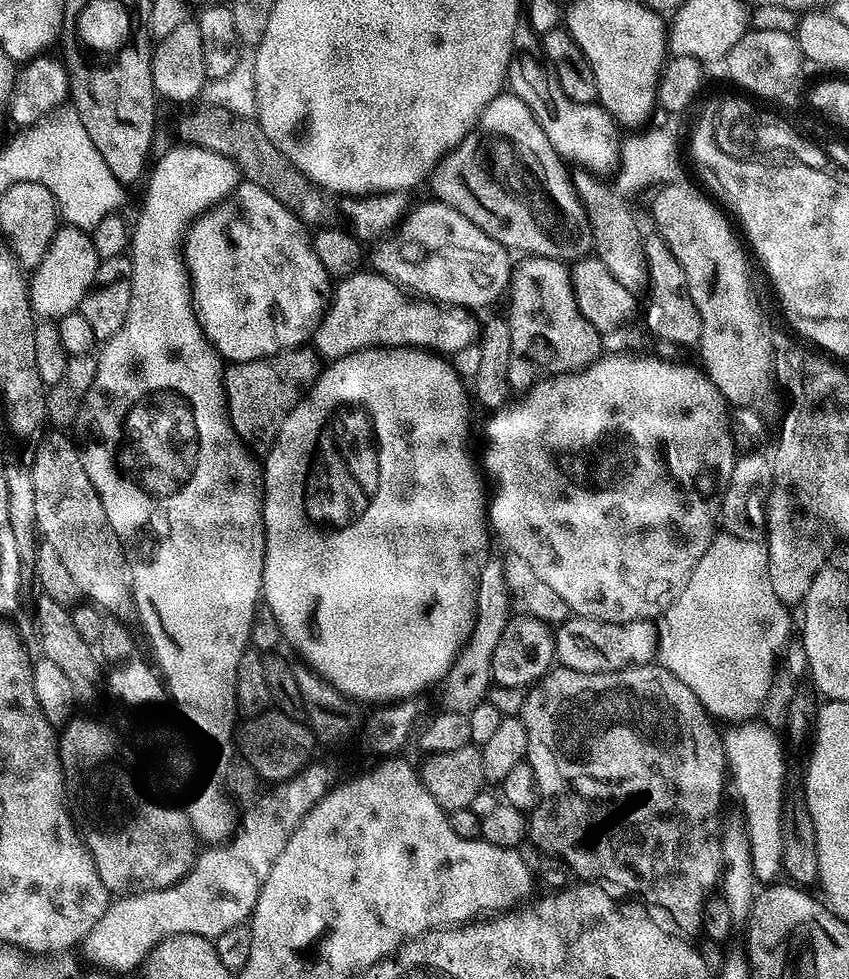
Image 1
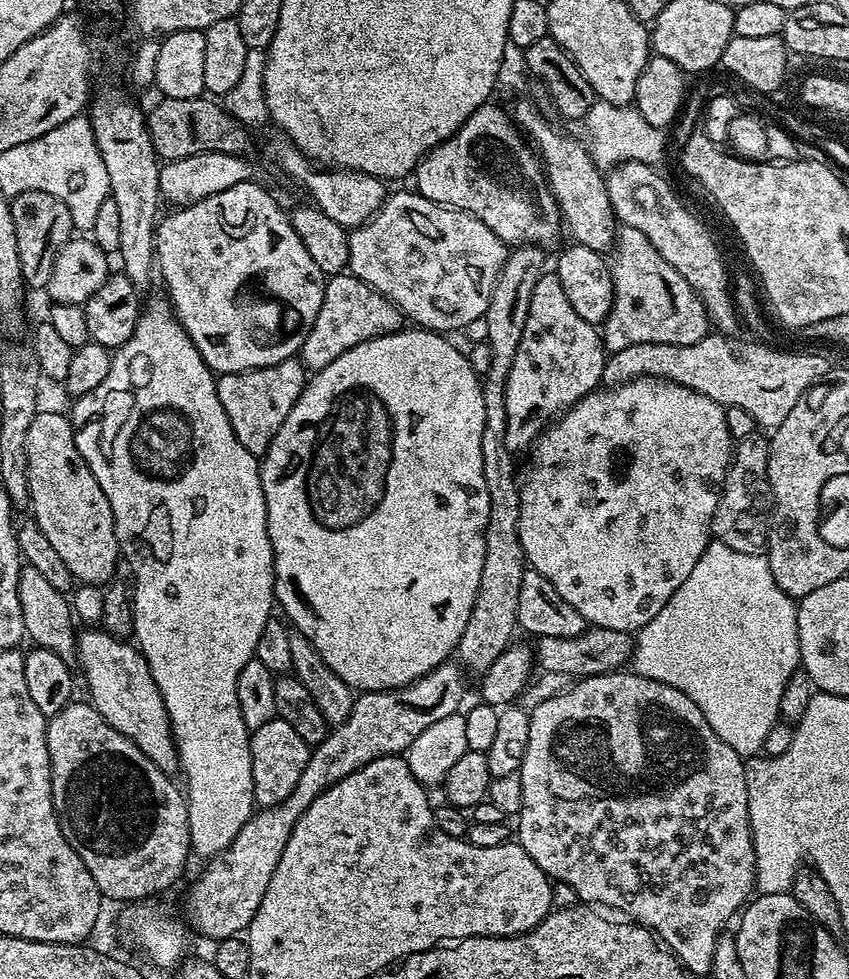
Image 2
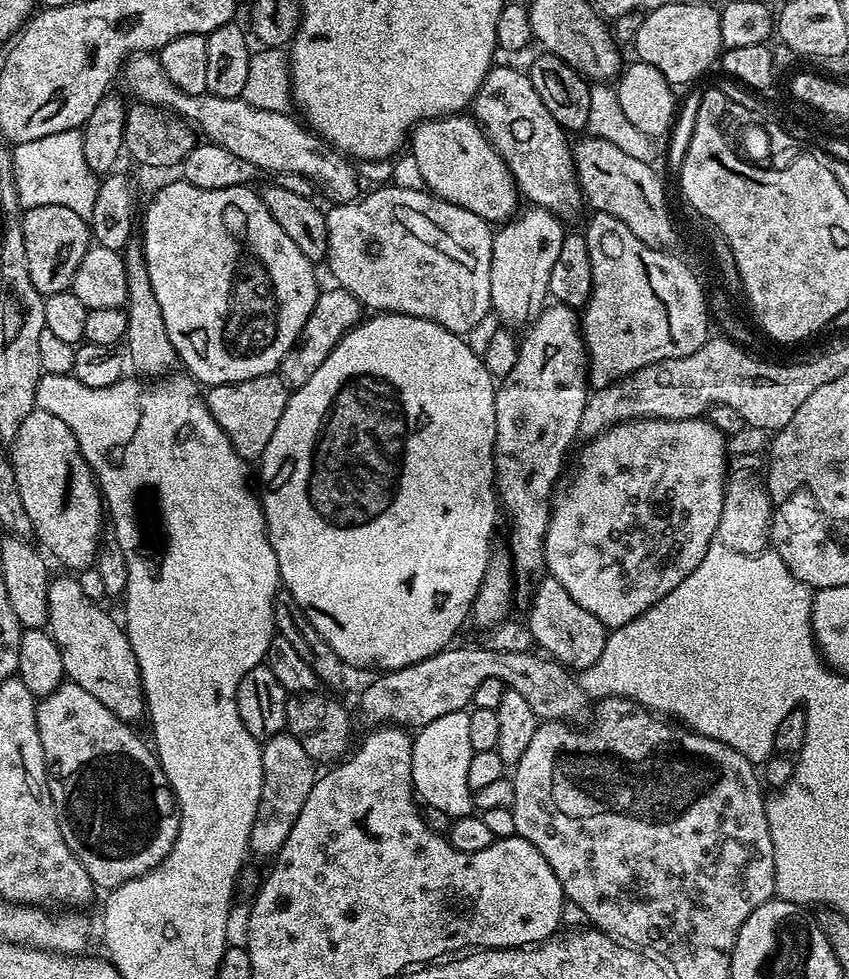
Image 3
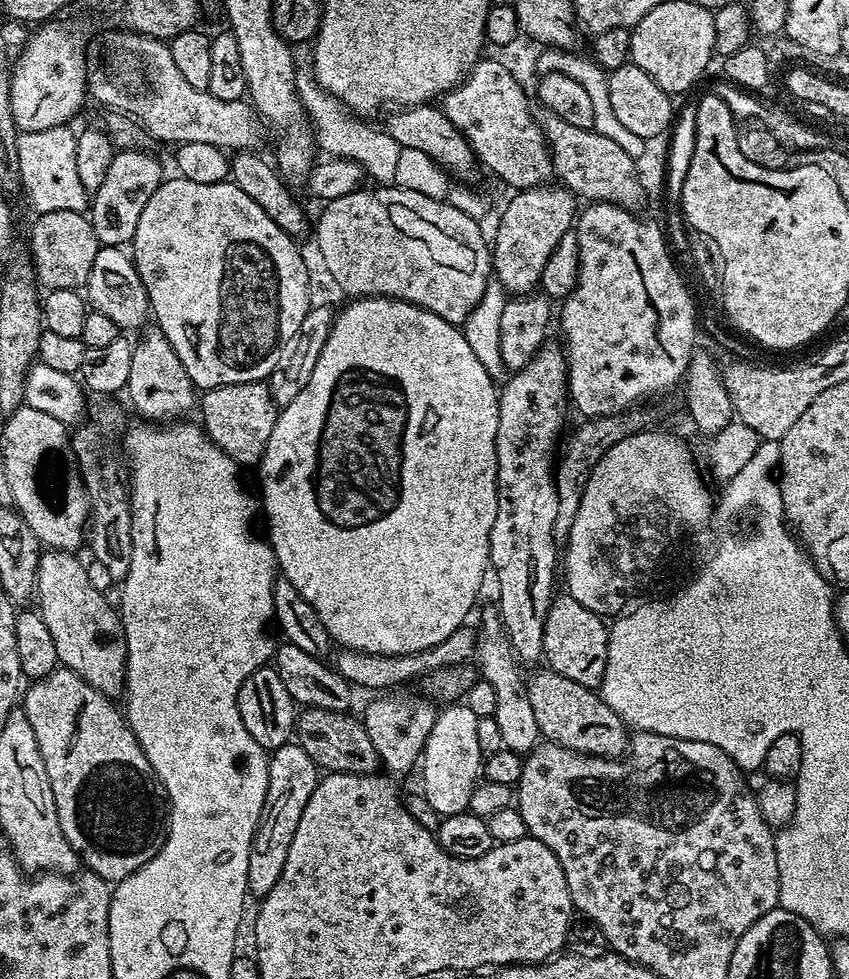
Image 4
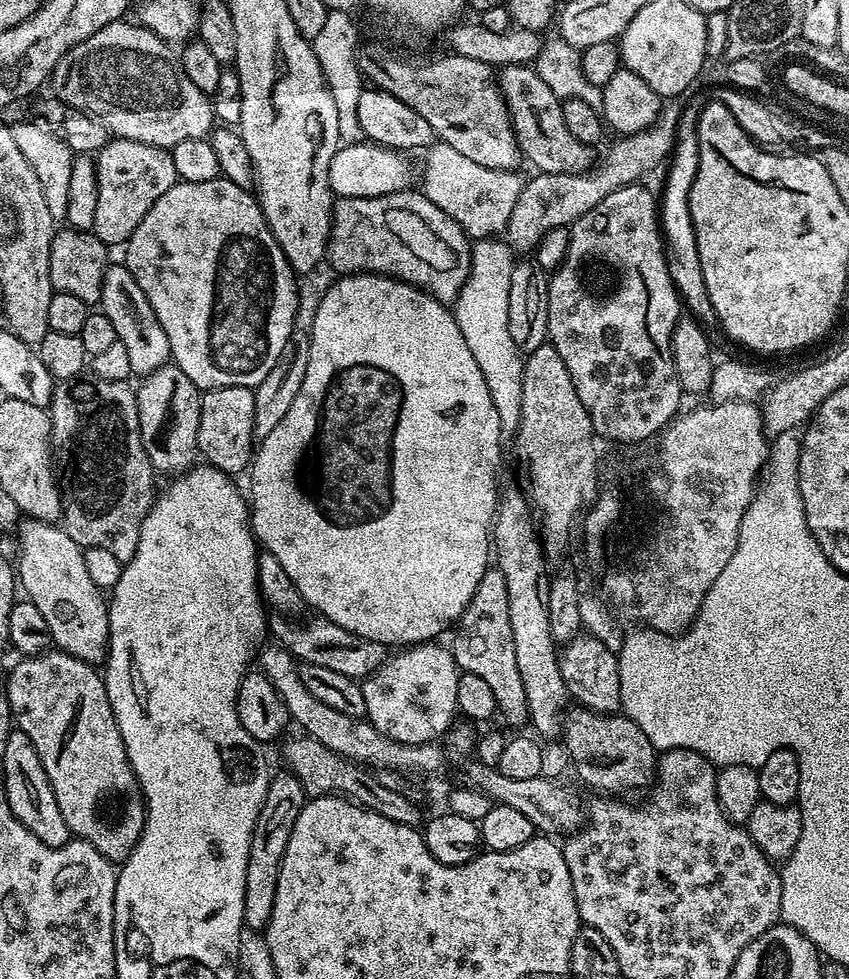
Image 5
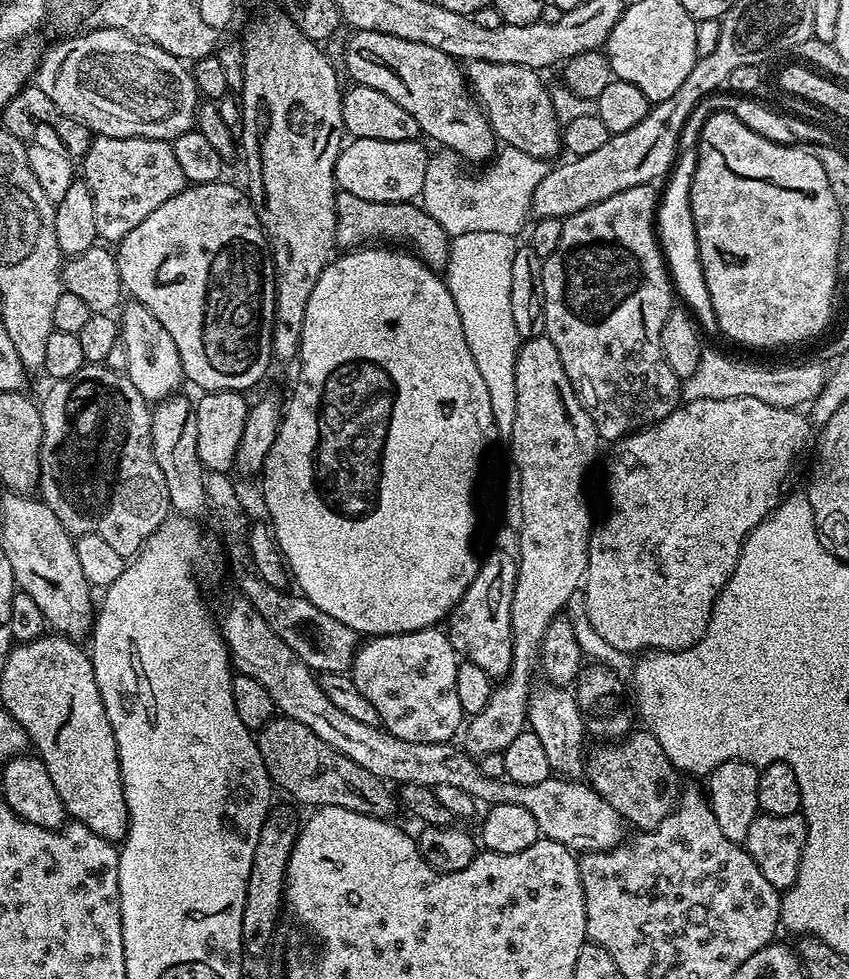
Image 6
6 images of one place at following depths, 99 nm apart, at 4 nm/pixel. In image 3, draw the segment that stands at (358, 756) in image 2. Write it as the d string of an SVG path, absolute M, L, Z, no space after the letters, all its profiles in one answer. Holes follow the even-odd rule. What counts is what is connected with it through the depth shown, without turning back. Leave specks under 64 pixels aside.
M449 646L422 662L414 662L405 668L395 668L392 672L377 675L380 677L370 681L360 696L361 718L368 726L407 726L409 729L419 730L444 714L467 709L472 704L474 690L478 690L478 686L482 686L486 678L498 678L511 691L522 694L522 698L530 702L536 719L540 722L576 722L576 719L587 710L588 705L590 708L590 699L583 692L577 677L563 664L547 655L537 654L532 650L524 653L498 653L483 646L456 647Z

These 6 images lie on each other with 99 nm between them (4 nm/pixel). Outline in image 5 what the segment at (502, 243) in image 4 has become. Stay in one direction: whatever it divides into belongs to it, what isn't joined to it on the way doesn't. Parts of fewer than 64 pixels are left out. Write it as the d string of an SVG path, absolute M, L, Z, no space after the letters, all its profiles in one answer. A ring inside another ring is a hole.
M665 103L655 124L646 131L616 139L618 141L602 158L599 157L595 164L584 172L537 173L534 179L528 180L523 185L504 231L508 246L518 254L531 253L545 233L554 228L569 227L578 217L593 209L602 198L606 198L607 194L639 181L642 178L640 176L654 169L664 158L666 160L675 147L681 111L679 103Z

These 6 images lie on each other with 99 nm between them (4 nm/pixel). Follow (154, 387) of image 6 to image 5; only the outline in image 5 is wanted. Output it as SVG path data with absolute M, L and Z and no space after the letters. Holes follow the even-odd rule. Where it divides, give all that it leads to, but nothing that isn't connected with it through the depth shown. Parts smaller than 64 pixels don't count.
M113 263L106 270L99 307L106 314L106 318L114 322L114 334L117 340L122 342L122 346L126 346L133 374L143 378L169 363L166 330L162 330L162 322L158 322L142 286L138 286L134 274L130 274L130 270L123 263Z

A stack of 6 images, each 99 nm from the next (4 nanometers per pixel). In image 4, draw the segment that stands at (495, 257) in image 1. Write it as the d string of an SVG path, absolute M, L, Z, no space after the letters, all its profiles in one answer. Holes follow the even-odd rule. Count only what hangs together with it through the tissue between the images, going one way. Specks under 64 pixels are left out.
M367 186L359 190L343 194L342 197L334 198L323 205L320 212L320 221L315 221L314 236L316 232L316 248L320 251L320 260L324 263L326 271L332 275L332 280L348 295L348 298L367 298L370 296L386 296L389 300L405 300L419 308L430 310L438 314L438 318L446 318L446 322L460 326L465 318L474 310L474 306L479 302L481 294L490 283L490 273L493 271L492 258L490 255L490 244L480 233L480 228L475 219L467 216L462 210L456 209L454 205L443 200L428 198L425 194L415 193L414 190L406 190L397 186L380 186L377 192L371 192Z

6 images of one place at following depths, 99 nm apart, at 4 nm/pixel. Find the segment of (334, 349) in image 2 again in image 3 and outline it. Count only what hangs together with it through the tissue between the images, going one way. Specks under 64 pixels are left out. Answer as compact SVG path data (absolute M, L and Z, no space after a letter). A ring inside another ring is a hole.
M331 286L324 288L319 298L314 302L314 310L310 310L310 318L306 318L306 326L302 326L302 334L296 340L296 347L289 350L280 363L278 372L289 389L301 388L306 382L310 382L314 370L330 358L330 350L338 346L338 342L351 328L355 328L362 319L362 305L354 294L350 294L345 288Z

